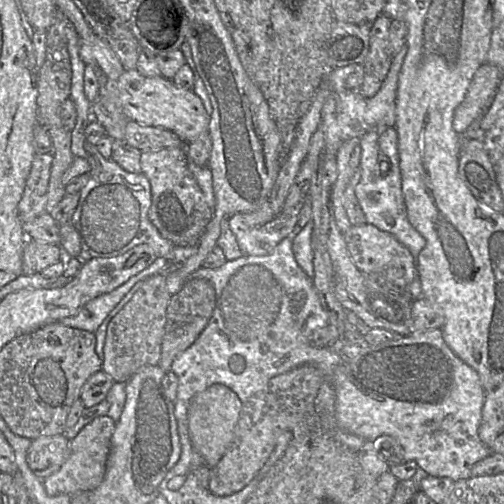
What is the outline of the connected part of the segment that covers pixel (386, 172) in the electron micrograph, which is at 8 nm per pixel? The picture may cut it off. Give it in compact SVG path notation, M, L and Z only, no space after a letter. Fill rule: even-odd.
M384 127L381 131L371 130L360 139L361 179L355 188L356 198L366 217L366 222L378 229L391 233L417 259L425 247L425 238L411 225L402 192L402 179L399 165L398 136L395 128ZM386 215L394 218L394 224L386 221Z

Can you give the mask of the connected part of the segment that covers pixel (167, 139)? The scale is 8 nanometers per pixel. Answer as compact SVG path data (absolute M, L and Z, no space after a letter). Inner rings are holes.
M135 121L127 123L123 144L142 151L159 151L163 148L184 148L186 151L185 143L173 132Z

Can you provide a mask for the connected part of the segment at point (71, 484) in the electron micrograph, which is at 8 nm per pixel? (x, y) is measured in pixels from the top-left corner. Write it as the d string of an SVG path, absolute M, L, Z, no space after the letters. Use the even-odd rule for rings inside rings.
M98 416L88 423L70 440L70 455L60 469L43 479L43 486L49 496L59 494L75 495L98 487L105 476L106 462L110 452L110 442L116 427L116 421L111 417Z

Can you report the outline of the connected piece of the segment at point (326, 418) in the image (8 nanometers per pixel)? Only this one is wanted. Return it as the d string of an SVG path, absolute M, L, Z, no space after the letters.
M291 238L283 239L274 250L265 256L242 255L217 269L200 267L189 279L203 278L215 288L216 303L213 314L195 342L179 354L173 361L171 370L178 377L178 389L174 400L174 414L178 425L181 452L187 446L190 452L198 453L190 440L188 429L188 408L190 399L207 387L221 383L233 390L244 403L252 395L264 388L268 381L299 366L313 365L323 376L317 395L315 417L317 425L330 433L334 439L353 451L359 451L367 442L338 426L336 419L336 392L333 385L333 372L343 359L339 347L316 347L312 345L312 334L330 323L319 295L309 277L297 263L293 253Z

